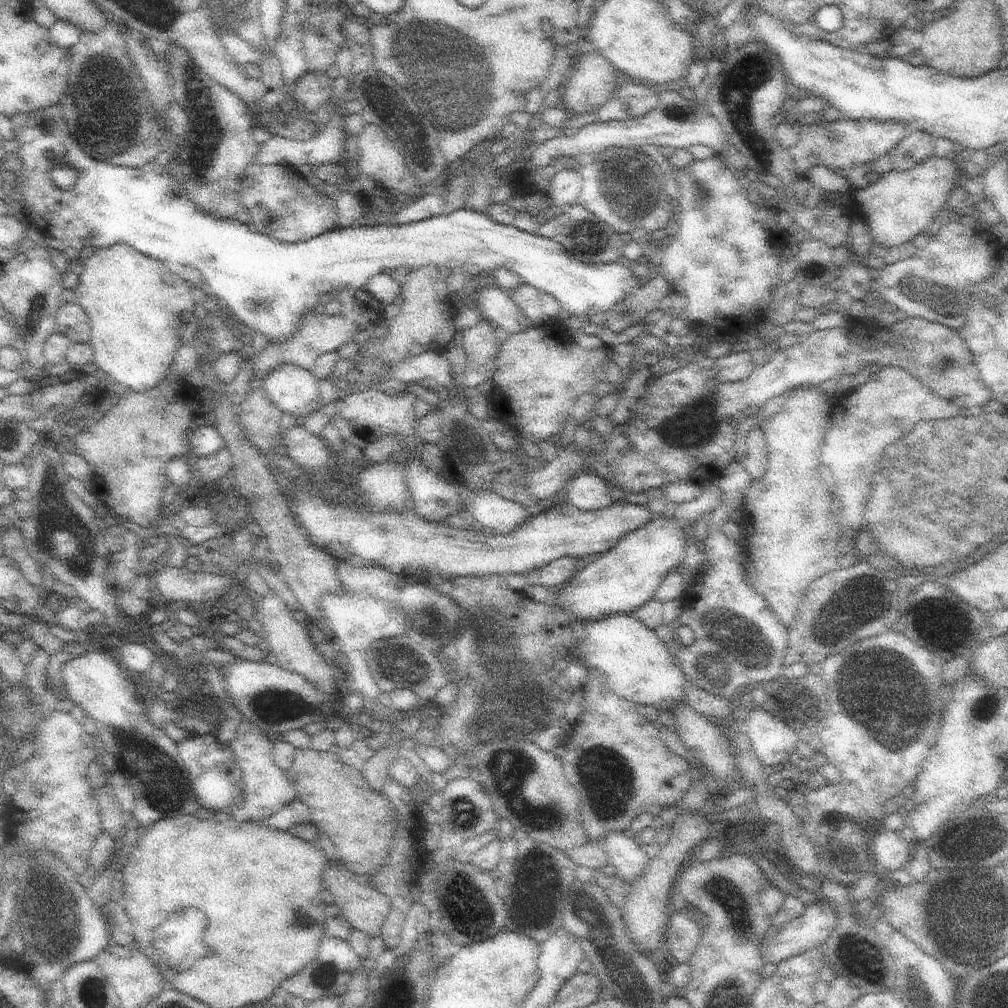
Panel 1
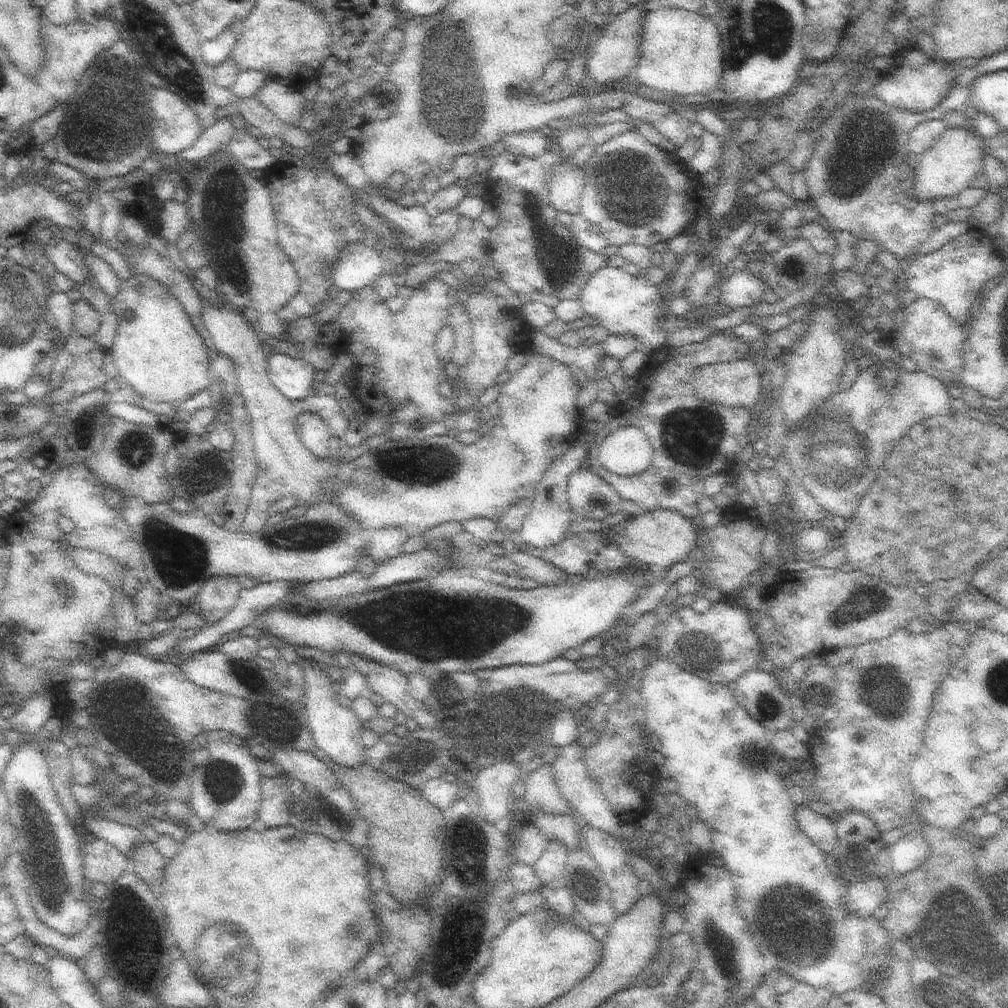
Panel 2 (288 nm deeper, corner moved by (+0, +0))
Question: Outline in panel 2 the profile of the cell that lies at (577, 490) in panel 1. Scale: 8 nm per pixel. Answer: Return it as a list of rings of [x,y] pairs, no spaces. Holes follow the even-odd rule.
[[[587,466],[573,472],[567,480],[569,510],[577,518],[601,522],[621,510],[619,494]]]

